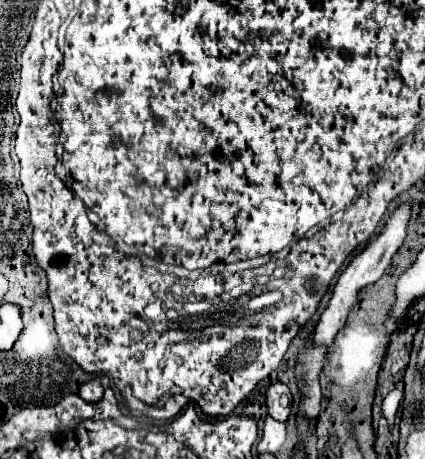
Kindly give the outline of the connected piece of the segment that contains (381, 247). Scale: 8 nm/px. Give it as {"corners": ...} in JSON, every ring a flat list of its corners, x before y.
{"corners":[[403,205,403,207,399,207,399,209,393,213,393,217,387,221,385,229,383,229,375,239,369,241,367,249,363,249,357,257,353,257,353,261,347,265,347,269,339,275,339,281,337,281,337,285,335,285,335,289,333,289,333,297,331,297,331,301,329,301,329,307,323,311,323,315,321,315,321,319,319,319,317,327,315,327,315,333,313,333,313,335,315,335,313,341,315,341,317,345,323,345,323,347,327,347,327,349,333,345,335,335,345,327,347,315,351,313,351,309,353,309,355,303,357,303,359,291,361,291,363,287,367,287,367,285,377,283,377,281,383,277,385,269,387,269,389,263,391,263,393,253,401,247,401,243,403,243,403,239,405,239,407,221,409,221,409,205]]}

